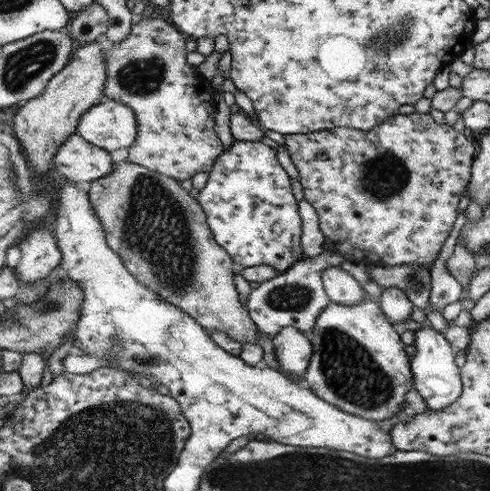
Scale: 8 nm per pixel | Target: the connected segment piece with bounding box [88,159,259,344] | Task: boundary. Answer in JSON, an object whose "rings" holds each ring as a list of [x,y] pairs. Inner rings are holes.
{"rings":[[[126,159],[123,163],[115,164],[115,169],[112,173],[108,174],[107,177],[92,181],[88,193],[91,204],[98,214],[99,221],[103,225],[104,232],[107,236],[107,243],[110,244],[111,249],[115,250],[123,259],[124,266],[127,267],[128,272],[130,272],[134,278],[139,279],[144,286],[153,290],[158,296],[164,298],[165,301],[186,311],[192,318],[196,319],[196,322],[201,323],[209,334],[212,330],[219,330],[224,334],[230,335],[236,342],[242,344],[246,344],[247,342],[250,344],[259,344],[259,329],[257,329],[255,322],[247,311],[247,307],[244,307],[241,303],[239,292],[236,290],[234,284],[234,260],[231,258],[231,255],[228,254],[228,251],[224,250],[224,247],[216,243],[214,232],[207,222],[207,213],[203,209],[202,204],[194,199],[188,190],[181,187],[178,180],[158,174],[158,172],[148,170],[148,168],[144,168],[138,164],[130,164],[128,161],[129,160]]]}

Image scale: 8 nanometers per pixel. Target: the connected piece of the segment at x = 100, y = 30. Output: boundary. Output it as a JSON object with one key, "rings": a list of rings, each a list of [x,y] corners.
{"rings":[[[97,1],[77,13],[70,22],[69,36],[78,45],[93,43],[106,32],[109,22],[107,10]]]}

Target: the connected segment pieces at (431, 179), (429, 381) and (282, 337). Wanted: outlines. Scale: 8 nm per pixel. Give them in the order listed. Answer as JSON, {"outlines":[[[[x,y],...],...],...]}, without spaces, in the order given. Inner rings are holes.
{"outlines":[[[[403,114],[386,118],[386,122],[376,126],[374,130],[362,131],[352,128],[340,128],[334,130],[324,130],[322,132],[310,134],[284,135],[285,146],[291,156],[292,163],[298,170],[300,182],[306,199],[317,212],[319,227],[325,238],[324,248],[342,255],[346,261],[364,264],[366,266],[388,265],[400,266],[401,264],[411,264],[412,266],[427,266],[432,268],[435,260],[439,258],[444,243],[447,242],[448,235],[452,234],[452,224],[456,220],[456,210],[460,204],[460,194],[464,192],[466,184],[470,184],[470,166],[474,158],[474,146],[466,136],[460,136],[454,126],[446,124],[436,124],[428,114]]],[[[424,327],[415,332],[413,346],[416,351],[412,357],[412,374],[415,374],[416,390],[425,400],[427,406],[431,410],[442,410],[448,405],[454,404],[463,392],[463,382],[460,382],[461,372],[458,372],[458,366],[454,364],[457,354],[454,354],[448,340],[434,327]]],[[[287,326],[287,328],[280,329],[278,334],[271,336],[275,354],[280,362],[283,372],[290,373],[296,376],[303,376],[307,372],[308,365],[311,362],[311,357],[314,356],[314,344],[312,344],[309,335],[302,332],[300,329],[297,329],[293,326]]]]}

